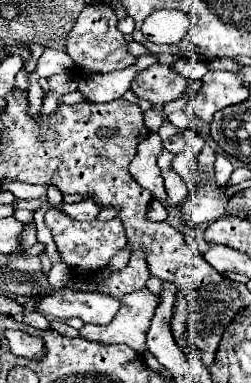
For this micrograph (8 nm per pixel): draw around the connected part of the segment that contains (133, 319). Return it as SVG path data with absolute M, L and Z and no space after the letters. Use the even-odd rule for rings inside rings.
M147 288L117 296L121 308L117 318L107 326L85 324L79 332L87 340L103 342L103 344L127 344L137 352L145 352L146 334L153 312L157 308L159 298L151 294Z

